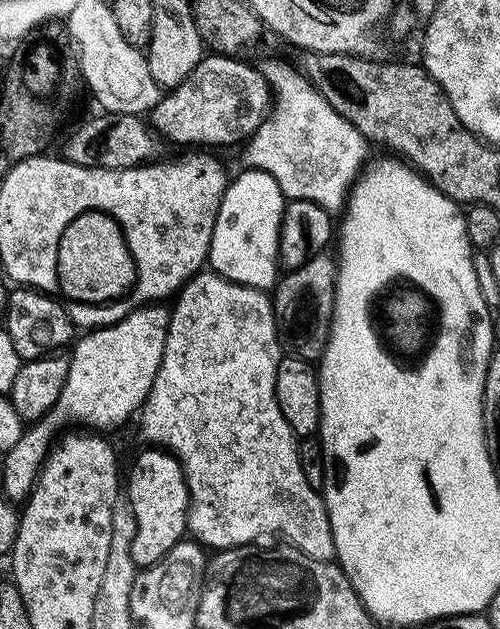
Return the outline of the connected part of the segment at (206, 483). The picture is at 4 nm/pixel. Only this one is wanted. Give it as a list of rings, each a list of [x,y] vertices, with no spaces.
[[[202,271],[183,286],[179,296],[172,302],[167,327],[167,339],[163,347],[163,363],[159,363],[159,371],[155,375],[155,383],[151,383],[151,391],[145,404],[139,410],[141,417],[141,433],[148,444],[160,447],[173,454],[183,467],[187,487],[189,488],[189,524],[187,533],[193,541],[209,551],[230,549],[240,545],[252,545],[259,537],[271,535],[282,537],[294,545],[296,552],[302,557],[310,557],[326,563],[336,558],[335,539],[331,535],[331,523],[327,515],[324,496],[311,483],[307,483],[307,475],[303,475],[299,439],[291,431],[287,419],[283,419],[283,411],[279,411],[279,403],[275,399],[275,379],[279,371],[279,363],[283,356],[281,340],[277,337],[277,324],[273,314],[273,303],[268,292],[252,289],[221,277],[212,271]]]

